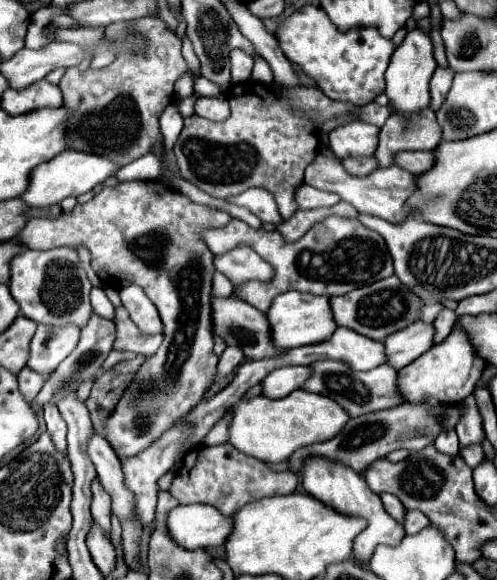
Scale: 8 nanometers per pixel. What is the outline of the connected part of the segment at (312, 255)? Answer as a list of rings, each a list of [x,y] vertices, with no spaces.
[[[325,217],[325,221],[313,225],[295,243],[285,243],[277,231],[251,229],[247,223],[239,219],[233,219],[229,225],[221,229],[201,231],[199,235],[215,255],[225,253],[239,243],[249,243],[261,255],[261,259],[265,259],[273,267],[275,275],[269,281],[245,281],[235,287],[235,295],[239,295],[239,299],[245,299],[259,311],[267,311],[275,295],[291,289],[333,297],[333,295],[345,295],[353,289],[371,285],[375,281],[393,275],[393,261],[383,237],[363,227],[357,219]]]

